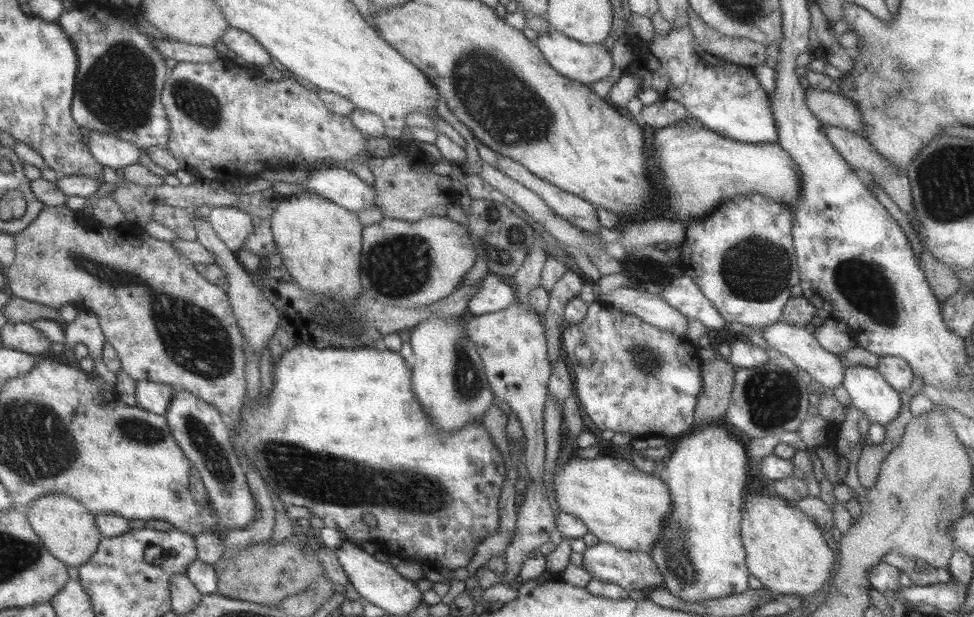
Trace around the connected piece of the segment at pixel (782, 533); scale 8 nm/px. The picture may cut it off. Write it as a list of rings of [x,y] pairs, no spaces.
[[[745,491],[739,522],[749,574],[757,578],[765,590],[781,594],[786,601],[790,596],[804,599],[809,594],[819,594],[821,588],[829,584],[829,578],[833,577],[831,572],[834,572],[833,554],[821,535],[822,530],[792,504],[779,496]]]

